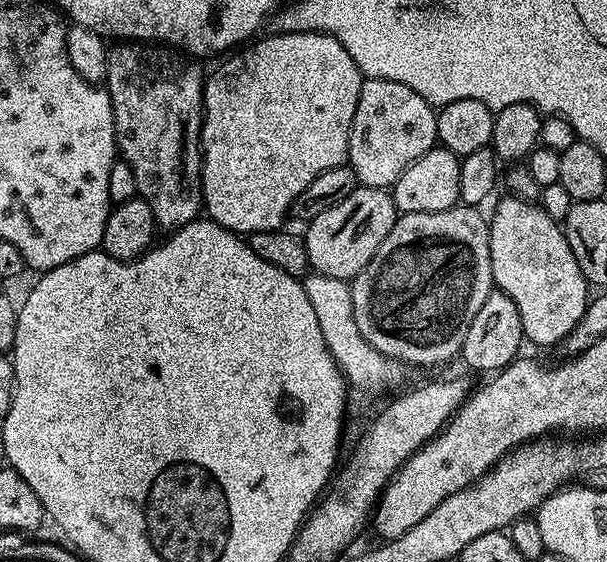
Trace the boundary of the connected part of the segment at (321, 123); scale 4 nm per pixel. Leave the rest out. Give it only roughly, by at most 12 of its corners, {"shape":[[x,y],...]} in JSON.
{"shape":[[328,33],[207,74],[202,209],[279,230],[347,162],[365,82]]}

